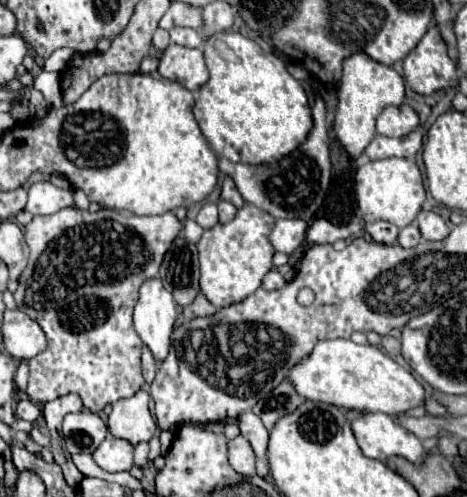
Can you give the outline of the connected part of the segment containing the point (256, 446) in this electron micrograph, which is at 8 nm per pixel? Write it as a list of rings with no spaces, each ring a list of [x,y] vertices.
[[[247,411],[239,417],[239,429],[241,429],[241,435],[251,443],[255,455],[265,459],[269,431],[261,423],[261,419],[257,419],[257,415],[253,415],[253,411]]]

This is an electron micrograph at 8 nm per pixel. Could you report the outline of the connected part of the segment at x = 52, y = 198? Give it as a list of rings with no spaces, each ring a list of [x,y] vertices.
[[[39,181],[29,187],[29,201],[25,209],[33,215],[51,215],[65,207],[75,207],[71,189],[59,189],[49,181]]]

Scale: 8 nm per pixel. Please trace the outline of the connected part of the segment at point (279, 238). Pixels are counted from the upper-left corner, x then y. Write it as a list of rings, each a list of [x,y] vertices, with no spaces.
[[[277,219],[273,231],[269,233],[269,241],[275,251],[291,255],[303,241],[307,233],[307,223],[303,219]]]

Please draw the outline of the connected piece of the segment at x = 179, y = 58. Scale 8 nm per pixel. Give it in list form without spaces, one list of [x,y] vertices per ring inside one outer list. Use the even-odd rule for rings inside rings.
[[[171,43],[159,63],[159,75],[163,75],[169,81],[177,81],[183,87],[197,91],[209,81],[209,71],[205,67],[203,51],[201,49],[189,49]]]

